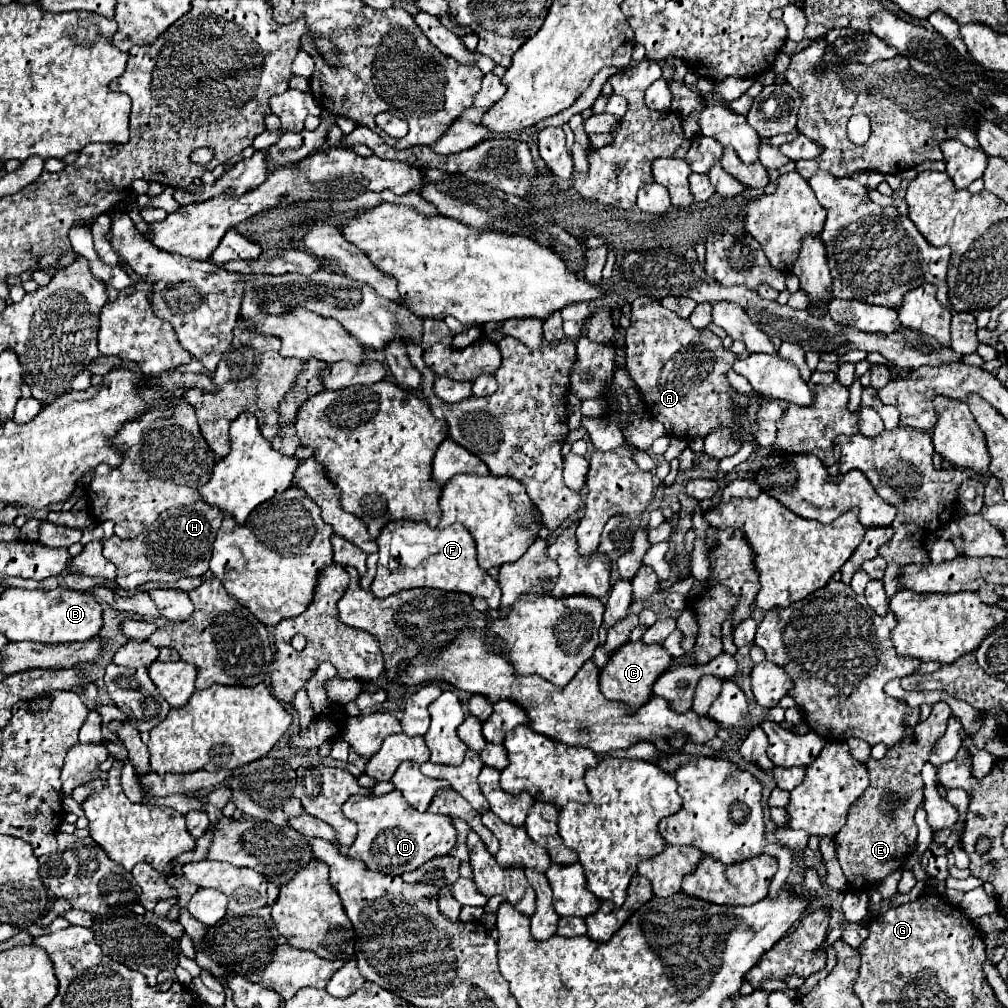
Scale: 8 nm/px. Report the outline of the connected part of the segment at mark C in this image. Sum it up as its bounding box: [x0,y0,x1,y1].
[601,640,673,712]

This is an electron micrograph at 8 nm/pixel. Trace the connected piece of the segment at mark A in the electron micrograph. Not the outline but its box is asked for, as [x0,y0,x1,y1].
[625,296,737,440]

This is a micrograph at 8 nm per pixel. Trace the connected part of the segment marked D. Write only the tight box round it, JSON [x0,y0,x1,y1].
[343,790,457,876]

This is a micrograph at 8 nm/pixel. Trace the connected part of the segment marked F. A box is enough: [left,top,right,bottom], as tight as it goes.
[371,520,501,610]

